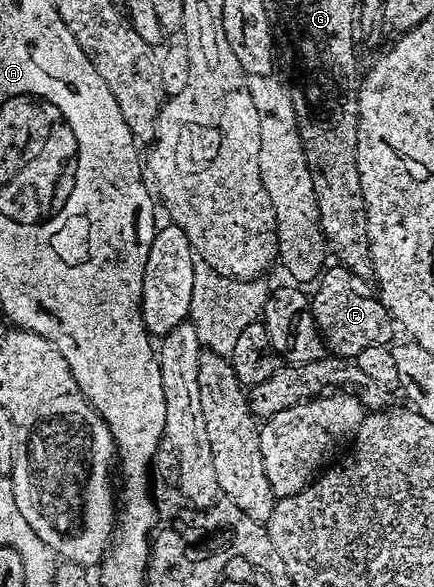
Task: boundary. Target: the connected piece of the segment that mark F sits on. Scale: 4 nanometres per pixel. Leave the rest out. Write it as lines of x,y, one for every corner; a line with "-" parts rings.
341,263
322,270
310,297
310,310
318,323
329,352
343,359
354,359
364,347
381,345
392,326
392,314
375,286
367,278
356,275

